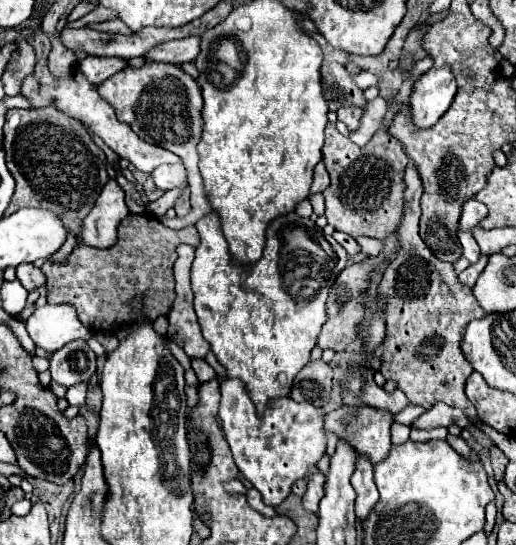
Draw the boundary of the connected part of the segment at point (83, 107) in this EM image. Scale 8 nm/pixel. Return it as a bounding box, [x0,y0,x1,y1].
[22,58,180,174]

